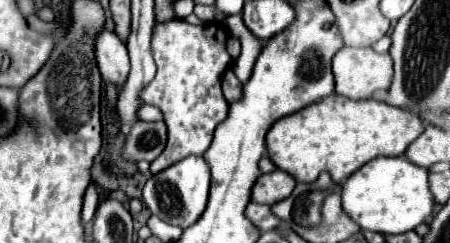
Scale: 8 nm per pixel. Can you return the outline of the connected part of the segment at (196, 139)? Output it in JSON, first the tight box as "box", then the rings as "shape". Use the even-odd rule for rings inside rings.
{"box":[143,19,233,173],"shape":[[[183,19],[155,25],[153,31],[153,57],[157,63],[155,79],[143,89],[143,103],[155,105],[163,111],[169,129],[169,141],[161,157],[151,163],[151,173],[189,157],[203,155],[213,139],[213,131],[229,113],[229,103],[221,95],[223,73],[231,67],[233,59],[225,51],[227,29],[221,23],[189,25]]]}

